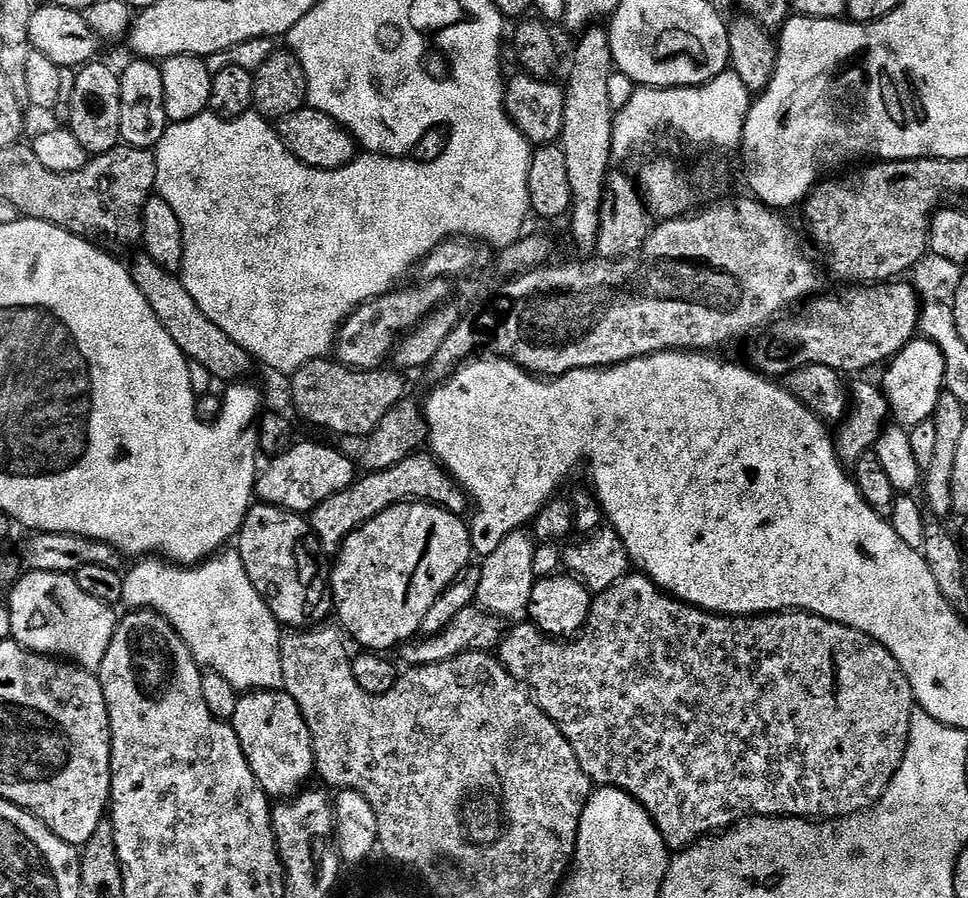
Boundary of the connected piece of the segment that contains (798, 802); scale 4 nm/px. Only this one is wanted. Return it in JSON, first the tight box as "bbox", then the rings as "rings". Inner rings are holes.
{"bbox":[498,574,914,850],"rings":[[[643,574],[626,575],[617,584],[610,586],[610,590],[599,593],[593,599],[592,609],[588,615],[588,623],[584,625],[584,628],[575,638],[569,639],[567,642],[561,642],[559,639],[545,636],[531,622],[523,623],[518,625],[513,632],[511,629],[501,639],[498,645],[498,659],[500,663],[504,665],[504,669],[514,679],[519,680],[520,683],[528,687],[528,691],[532,693],[536,705],[556,723],[558,730],[562,730],[562,734],[570,742],[570,746],[574,750],[574,754],[578,758],[582,770],[592,779],[593,785],[620,788],[624,792],[630,793],[650,814],[650,818],[656,823],[658,830],[662,834],[662,838],[668,843],[669,849],[683,850],[695,844],[701,838],[707,838],[731,828],[733,824],[737,823],[738,818],[747,818],[749,816],[794,816],[817,822],[821,820],[834,820],[841,816],[852,816],[856,812],[863,812],[878,803],[886,790],[886,786],[890,786],[890,782],[894,778],[898,766],[902,766],[902,758],[906,754],[906,746],[910,738],[910,722],[912,721],[914,711],[910,682],[906,678],[902,666],[894,658],[894,654],[890,654],[890,650],[886,650],[874,638],[870,638],[866,634],[862,634],[845,624],[830,622],[826,618],[815,616],[809,612],[773,612],[767,616],[718,616],[715,612],[704,612],[701,608],[693,608],[692,605],[684,604],[682,601],[677,600],[676,597],[669,596],[668,593],[660,591],[656,587],[655,582]]]}

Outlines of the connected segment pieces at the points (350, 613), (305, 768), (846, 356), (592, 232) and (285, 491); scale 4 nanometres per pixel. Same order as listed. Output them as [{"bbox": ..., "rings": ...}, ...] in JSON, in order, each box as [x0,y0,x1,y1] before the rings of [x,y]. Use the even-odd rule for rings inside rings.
[{"bbox":[330,504,473,654],"rings":[[[436,504],[395,505],[372,520],[365,520],[361,528],[356,528],[342,541],[335,553],[336,565],[330,568],[330,595],[335,615],[340,615],[343,631],[347,635],[349,632],[361,644],[361,649],[377,654],[387,653],[387,648],[399,649],[420,632],[422,618],[426,618],[430,606],[434,606],[437,598],[469,567],[471,560],[468,559],[473,556],[472,534],[461,517]]]},{"bbox":[230,690,316,798],"rings":[[[253,690],[241,695],[238,710],[234,710],[234,718],[230,721],[234,734],[238,734],[238,742],[242,746],[242,754],[246,754],[246,762],[254,774],[254,778],[262,786],[262,790],[270,798],[291,798],[301,791],[308,779],[313,779],[316,759],[312,749],[312,735],[302,718],[302,710],[283,690]]]},{"bbox":[755,282,922,378],"rings":[[[885,282],[879,286],[868,286],[863,290],[853,291],[856,293],[846,297],[845,300],[839,300],[836,296],[821,295],[819,298],[807,301],[805,308],[808,309],[801,316],[796,316],[793,320],[781,319],[775,325],[776,333],[769,338],[768,349],[760,348],[756,352],[755,367],[765,377],[780,378],[776,376],[787,377],[795,373],[797,368],[805,368],[811,364],[830,366],[841,374],[864,372],[867,368],[879,369],[887,365],[892,357],[898,355],[914,339],[919,329],[922,300],[911,283],[900,283],[904,282]]]},{"bbox":[560,26,615,254],"rings":[[[600,26],[587,29],[572,56],[572,68],[562,92],[560,145],[566,154],[571,190],[568,215],[570,232],[577,248],[588,254],[595,251],[599,216],[613,154],[612,138],[615,111],[608,100],[608,80],[614,73],[609,33]]]},{"bbox":[255,443,358,513],"rings":[[[293,443],[281,456],[271,457],[267,461],[268,469],[256,477],[255,495],[261,504],[273,504],[276,508],[285,508],[287,512],[311,513],[322,502],[326,502],[339,492],[347,492],[358,479],[357,465],[352,465],[348,456],[343,456],[336,448],[327,448],[324,444]]]}]

